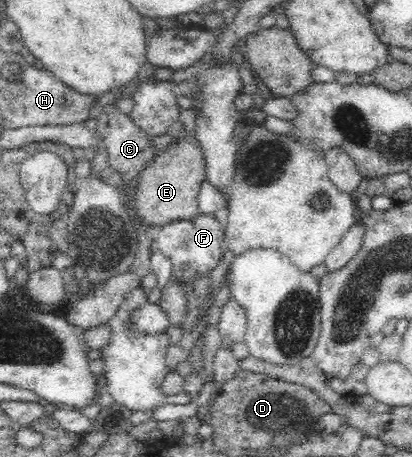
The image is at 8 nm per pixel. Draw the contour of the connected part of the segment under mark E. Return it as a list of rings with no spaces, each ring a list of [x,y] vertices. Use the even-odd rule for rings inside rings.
[[[181,136],[174,139],[141,171],[133,207],[139,217],[143,217],[156,228],[171,221],[191,220],[199,216],[198,194],[201,184],[206,181],[207,167],[202,145],[196,138]]]

